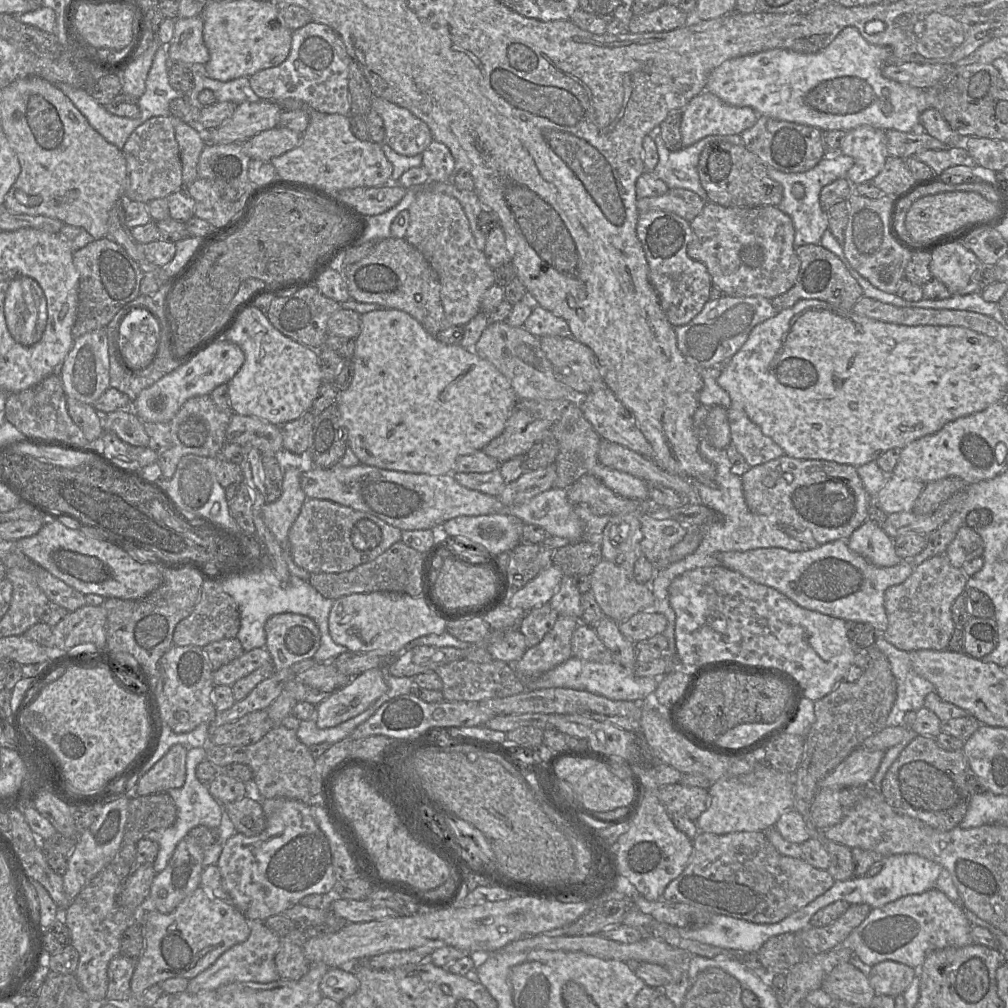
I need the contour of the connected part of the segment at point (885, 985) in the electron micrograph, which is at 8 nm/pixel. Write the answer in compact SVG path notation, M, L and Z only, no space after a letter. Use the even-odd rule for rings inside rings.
M884 960L868 968L867 975L876 995L895 997L904 993L918 970L896 961Z

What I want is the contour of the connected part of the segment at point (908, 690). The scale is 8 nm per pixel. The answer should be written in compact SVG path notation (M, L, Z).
M882 635L877 637L874 646L888 659L897 684L896 700L887 717L886 726L906 726L905 714L924 707L925 697L935 691L935 687L914 671L909 652L896 648Z

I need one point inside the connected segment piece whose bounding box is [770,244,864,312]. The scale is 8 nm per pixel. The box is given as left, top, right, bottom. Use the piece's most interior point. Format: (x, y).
(823, 276)

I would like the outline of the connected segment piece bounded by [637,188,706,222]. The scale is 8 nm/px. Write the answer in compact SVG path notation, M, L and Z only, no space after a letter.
M684 188L669 189L658 197L644 197L637 200L639 213L662 210L674 213L691 222L704 208L706 202L695 192Z

